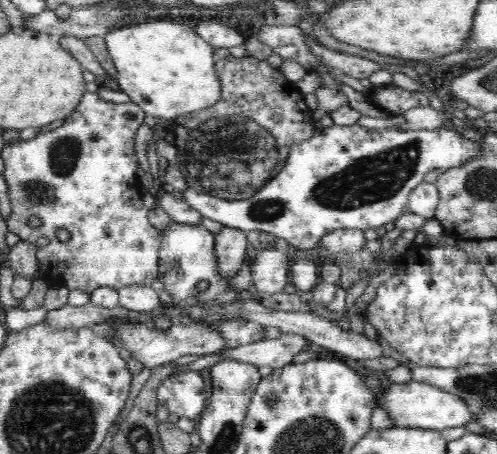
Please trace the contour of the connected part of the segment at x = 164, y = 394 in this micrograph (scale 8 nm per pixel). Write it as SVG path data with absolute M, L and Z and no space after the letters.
M198 371L166 377L156 389L156 398L170 414L179 418L198 419L207 407L206 382Z

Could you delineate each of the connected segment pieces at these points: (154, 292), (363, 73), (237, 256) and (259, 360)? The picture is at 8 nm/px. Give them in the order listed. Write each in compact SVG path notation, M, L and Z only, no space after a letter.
M131 285L118 289L117 308L129 312L150 312L160 305L158 285Z
M307 34L304 35L306 35L306 43L308 43L308 47L314 55L320 57L331 68L337 68L340 72L352 76L352 78L368 78L378 70L386 70L386 66L381 66L380 63L368 58L328 49L326 46L316 43Z
M222 227L215 235L214 246L218 275L228 281L242 267L248 250L247 234L236 228Z
M284 333L274 340L262 340L233 349L224 348L221 350L222 358L219 360L240 360L255 364L257 367L282 368L292 363L294 356L302 352L307 343L308 340L301 335Z

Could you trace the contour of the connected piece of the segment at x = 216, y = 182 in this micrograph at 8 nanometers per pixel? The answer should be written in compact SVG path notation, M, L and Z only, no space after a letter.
M231 53L227 57L215 60L215 72L217 73L219 80L222 81L221 95L220 98L208 108L202 109L201 111L191 112L188 115L180 115L173 122L171 129L171 139L173 144L176 145L179 154L179 167L181 173L184 175L189 189L195 192L200 192L212 196L217 199L224 199L233 201L243 201L251 196L254 196L263 185L269 180L275 178L276 175L282 170L283 166L287 162L287 156L291 152L291 148L296 146L298 143L302 143L303 140L308 140L314 136L314 121L312 118L312 110L308 108L308 105L304 102L303 95L300 89L294 88L294 83L289 82L281 71L277 68L273 68L268 64L268 61L260 61L252 56L245 54L244 56L236 57L234 53Z

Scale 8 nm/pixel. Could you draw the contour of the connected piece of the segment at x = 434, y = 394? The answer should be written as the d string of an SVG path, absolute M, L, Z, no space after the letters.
M410 380L405 383L388 385L377 397L377 406L385 408L391 420L391 426L402 428L426 428L442 431L445 428L466 426L474 420L474 414L468 408L466 400L459 398L446 389L423 381Z

